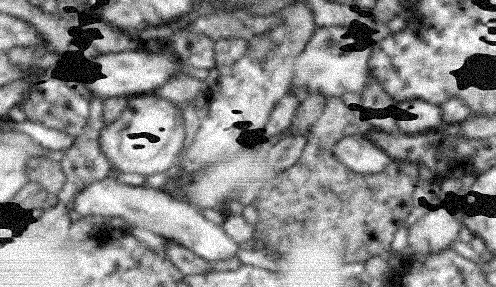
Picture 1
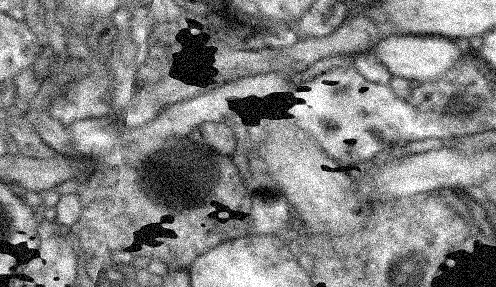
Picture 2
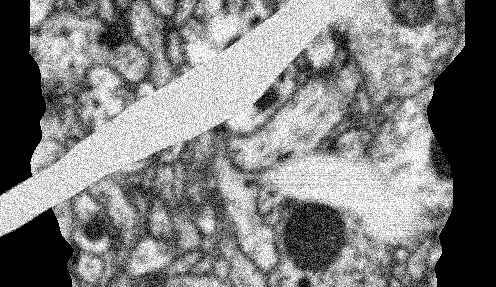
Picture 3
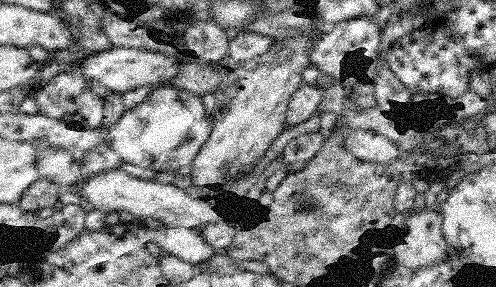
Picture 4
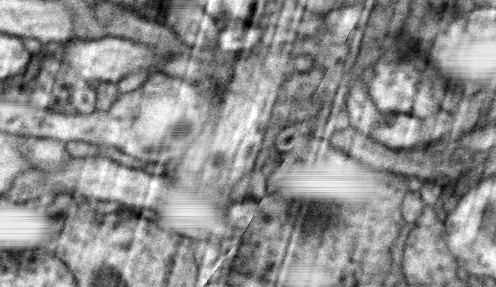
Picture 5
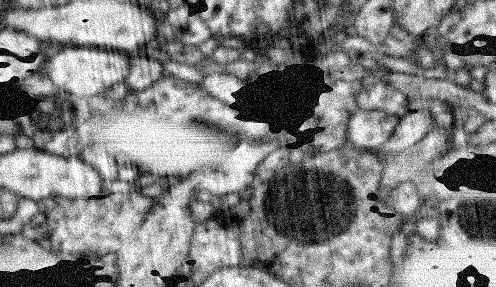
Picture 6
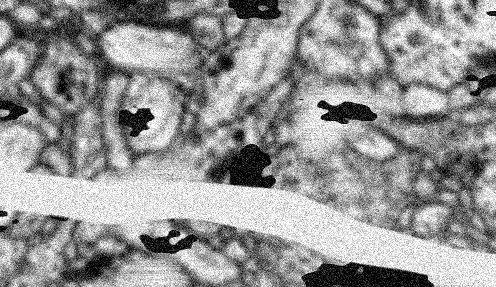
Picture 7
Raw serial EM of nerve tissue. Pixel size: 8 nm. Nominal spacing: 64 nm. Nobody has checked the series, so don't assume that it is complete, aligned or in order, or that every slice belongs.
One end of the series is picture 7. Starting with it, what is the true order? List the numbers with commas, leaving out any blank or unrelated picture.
7, 1, 4, 5, 3, 2, 6

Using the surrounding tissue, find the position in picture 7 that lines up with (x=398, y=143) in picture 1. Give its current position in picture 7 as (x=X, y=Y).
(x=401, y=127)

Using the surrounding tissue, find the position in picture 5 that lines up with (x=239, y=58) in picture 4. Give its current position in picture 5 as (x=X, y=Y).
(x=232, y=47)

